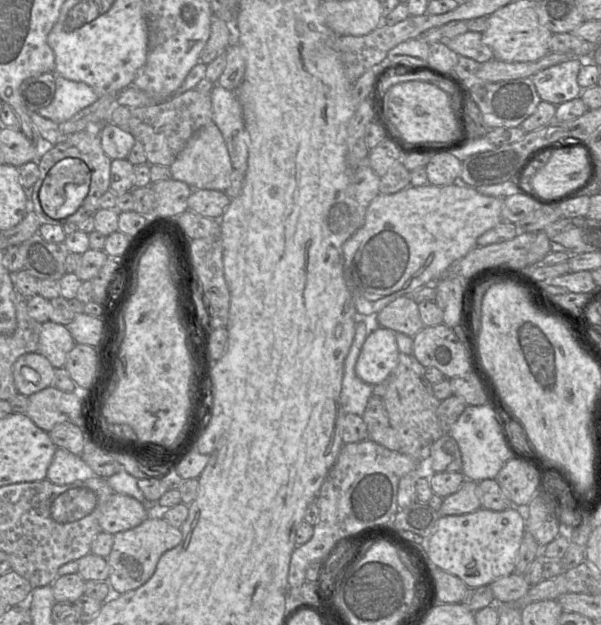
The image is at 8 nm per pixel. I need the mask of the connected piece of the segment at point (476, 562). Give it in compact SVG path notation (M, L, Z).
M513 506L503 511L480 508L468 514L440 516L435 531L428 538L427 558L438 568L460 578L469 588L489 585L514 572L524 534L524 517Z

